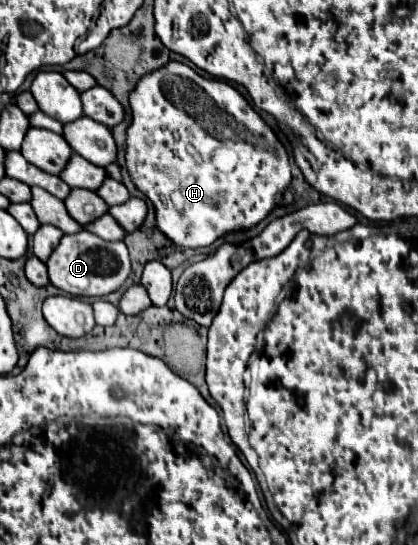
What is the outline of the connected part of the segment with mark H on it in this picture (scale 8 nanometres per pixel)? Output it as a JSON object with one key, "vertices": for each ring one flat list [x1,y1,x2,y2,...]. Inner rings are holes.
{"vertices":[[169,61,167,65,163,65,161,69,157,71,151,71,151,73,145,73,135,89,129,93,129,107,131,107,131,125,127,127,127,149,125,149,125,163,127,163,127,171,129,171,129,177,133,181,133,185,145,195,149,197,149,201,153,203,155,207,155,227,157,231,161,231,167,239,173,241,173,245,177,247,185,247,185,249,197,249,197,247,207,247,211,245,213,241,217,241,219,237,225,237,229,233,235,233,235,231,247,231,251,227,255,227,259,221,263,221,275,207,275,197,277,195,283,195,285,189,291,185,291,159,289,159,289,153,287,149,283,149,281,141,277,139,275,131,263,121,263,117,253,111,253,107,245,101,245,97,233,89,227,81,219,81,219,79,205,79,201,77,195,69,191,69,189,65,185,63,179,63,179,61],[219,147,227,147,227,149,235,149,235,153,241,153,239,157,239,163,233,171,229,173,223,173,215,167,213,163,213,153,219,149]]}

